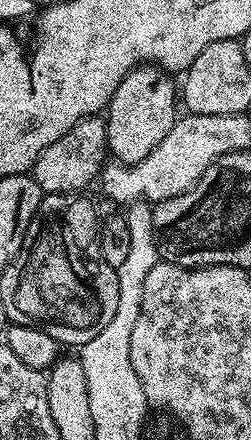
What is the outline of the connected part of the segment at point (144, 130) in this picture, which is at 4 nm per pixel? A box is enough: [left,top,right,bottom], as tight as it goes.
[107,65,177,164]

